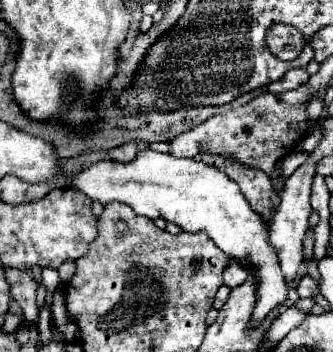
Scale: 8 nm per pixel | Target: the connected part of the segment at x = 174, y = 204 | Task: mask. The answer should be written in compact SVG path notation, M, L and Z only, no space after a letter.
M140 151L130 163L120 163L120 161L96 161L90 167L82 169L80 173L76 173L72 179L68 179L66 183L68 189L80 191L84 193L90 201L100 201L102 205L118 201L118 203L126 203L134 209L134 213L150 217L150 219L158 219L164 217L166 221L172 221L176 225L180 225L184 231L206 231L208 237L230 257L238 259L242 265L252 265L258 273L258 303L252 315L252 323L262 321L268 311L272 311L278 303L282 303L286 299L286 285L278 267L278 259L274 249L268 243L268 227L264 225L264 221L260 219L258 213L252 211L250 203L244 199L244 195L238 189L238 183L234 183L230 177L226 177L224 173L220 173L218 169L206 165L206 163L198 163L192 159L176 159L168 153L156 153L156 151Z

